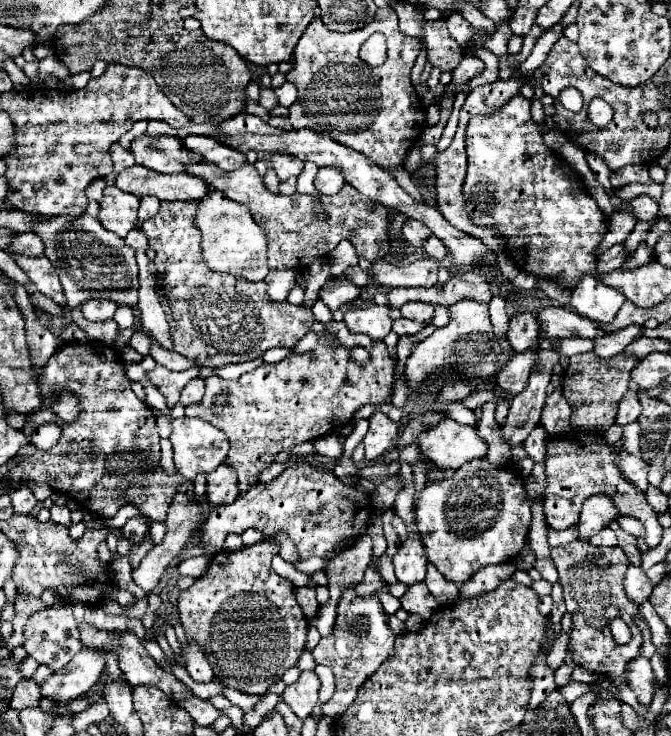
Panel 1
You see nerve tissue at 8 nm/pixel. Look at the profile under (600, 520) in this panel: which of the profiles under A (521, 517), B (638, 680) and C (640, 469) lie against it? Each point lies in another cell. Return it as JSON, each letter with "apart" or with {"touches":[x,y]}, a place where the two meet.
{"A":"apart","B":"apart","C":"apart"}

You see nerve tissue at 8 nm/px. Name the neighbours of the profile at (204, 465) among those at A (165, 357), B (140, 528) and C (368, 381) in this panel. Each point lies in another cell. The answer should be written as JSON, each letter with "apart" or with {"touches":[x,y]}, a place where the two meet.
{"A":"apart","B":"apart","C":{"touches":[217,428]}}

